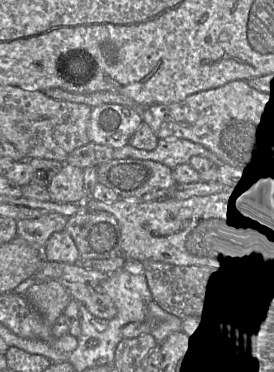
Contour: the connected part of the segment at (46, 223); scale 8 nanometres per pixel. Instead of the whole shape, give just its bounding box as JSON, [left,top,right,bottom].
[16,214,68,250]

